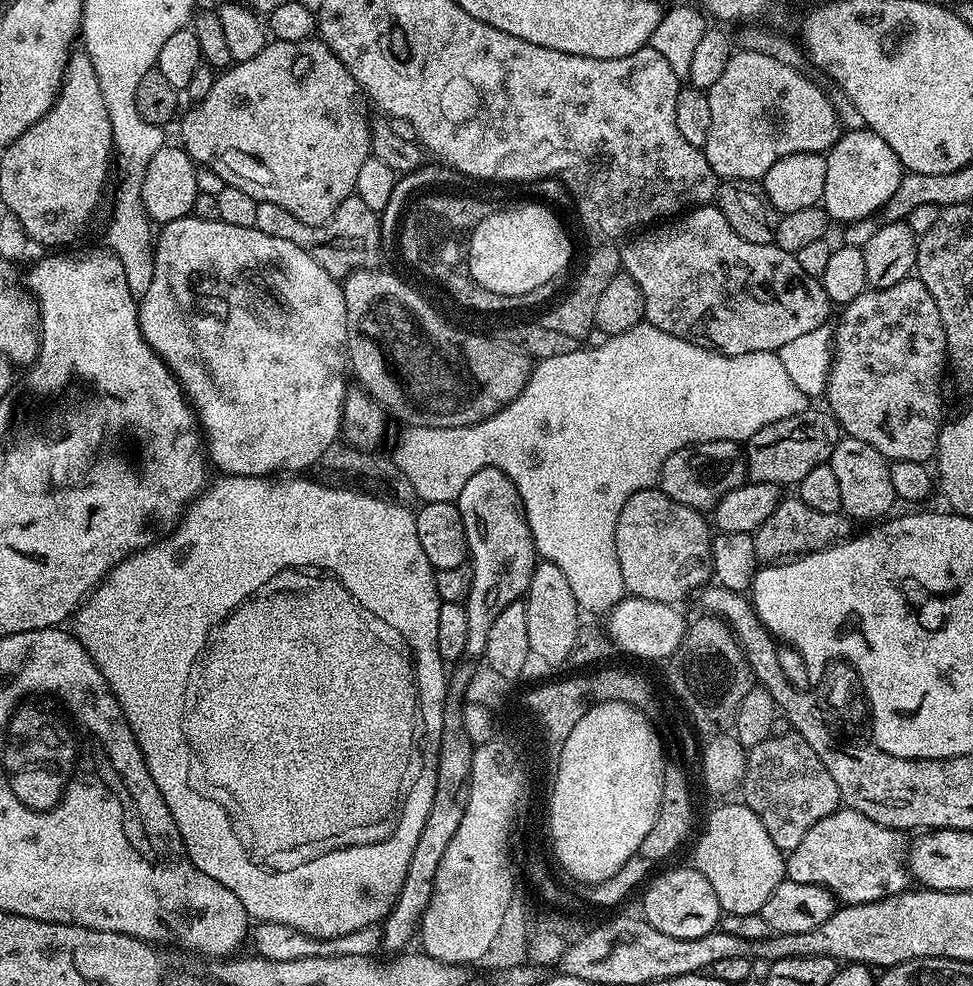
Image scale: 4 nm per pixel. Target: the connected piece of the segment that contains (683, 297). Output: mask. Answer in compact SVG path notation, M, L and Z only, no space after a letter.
M697 206L675 218L665 219L647 230L641 231L637 240L632 240L628 245L622 248L622 268L627 276L634 278L638 290L642 290L644 299L644 320L649 324L658 326L658 330L666 330L666 334L674 334L674 338L682 338L686 342L694 342L698 346L708 348L712 352L721 352L727 356L737 356L738 354L754 354L755 352L775 352L786 345L786 342L793 341L794 338L801 337L802 334L810 334L818 327L829 323L828 308L830 301L824 285L820 283L817 277L806 274L802 266L798 266L793 253L782 250L774 244L755 244L746 242L742 234L738 234L726 222L726 214L715 206Z

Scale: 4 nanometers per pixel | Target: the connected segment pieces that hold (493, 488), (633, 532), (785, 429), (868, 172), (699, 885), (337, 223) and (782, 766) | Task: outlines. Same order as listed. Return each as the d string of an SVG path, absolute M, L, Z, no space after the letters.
M483 468L462 486L462 494L455 500L457 510L462 514L462 526L466 526L468 539L468 555L472 566L472 585L468 596L462 602L466 610L466 623L469 624L466 633L466 653L469 657L483 657L486 653L486 642L490 638L490 626L498 619L498 614L506 610L514 601L521 599L527 593L532 576L536 573L538 557L536 547L530 534L530 526L526 522L526 514L522 506L522 498L510 482L506 474L497 468Z
M659 487L638 490L622 506L622 514L618 514L616 527L616 549L618 550L618 566L622 566L622 578L625 589L631 595L647 600L657 600L663 604L675 605L676 600L688 595L709 583L712 576L712 538L713 529L709 521L704 520L697 509L682 506L682 502L674 502Z
M805 410L802 414L782 418L770 426L762 426L746 442L746 476L752 482L770 482L781 486L799 485L810 470L819 464L827 464L834 454L834 446L842 439L842 429L836 417L824 412Z
M867 126L845 131L836 139L835 146L828 149L824 161L826 190L822 207L833 221L841 220L844 226L875 217L890 202L906 173L898 154Z
M695 867L672 868L669 872L664 872L661 876L653 875L647 881L644 892L644 912L643 919L650 922L662 934L674 934L674 938L702 938L702 934L710 934L717 931L718 925L722 920L722 913L718 906L718 897L714 895L714 886L706 882L706 878L701 872L696 871Z
M353 194L347 196L332 217L321 224L302 222L294 218L290 210L274 206L274 202L259 202L255 228L262 230L262 234L270 234L270 238L286 238L286 242L294 242L294 246L306 250L306 254L326 270L326 274L343 278L357 268L375 268L381 263L380 220L381 217L370 210L362 198Z
M773 734L767 740L758 742L758 746L747 749L746 778L742 789L742 802L766 826L766 834L778 846L782 853L794 851L806 830L814 822L822 822L830 814L841 808L840 791L830 778L830 770L822 766L822 758L801 737L795 734L779 736Z

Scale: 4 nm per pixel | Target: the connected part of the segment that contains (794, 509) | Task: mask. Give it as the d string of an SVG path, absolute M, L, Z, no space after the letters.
M799 498L781 499L780 504L762 522L762 526L754 533L754 550L756 559L760 562L778 562L783 558L795 558L805 552L816 552L819 548L826 548L830 544L837 543L849 535L849 517L835 512L834 514L822 514L822 510L813 510L806 506Z

